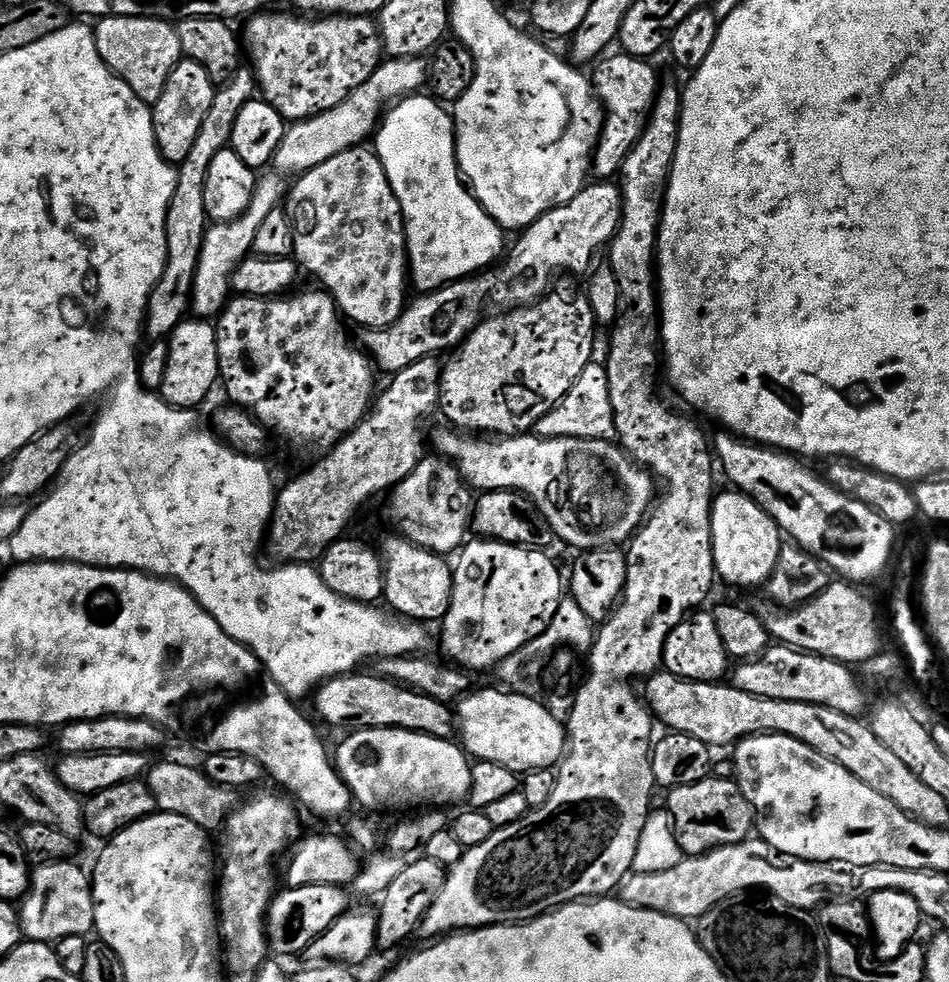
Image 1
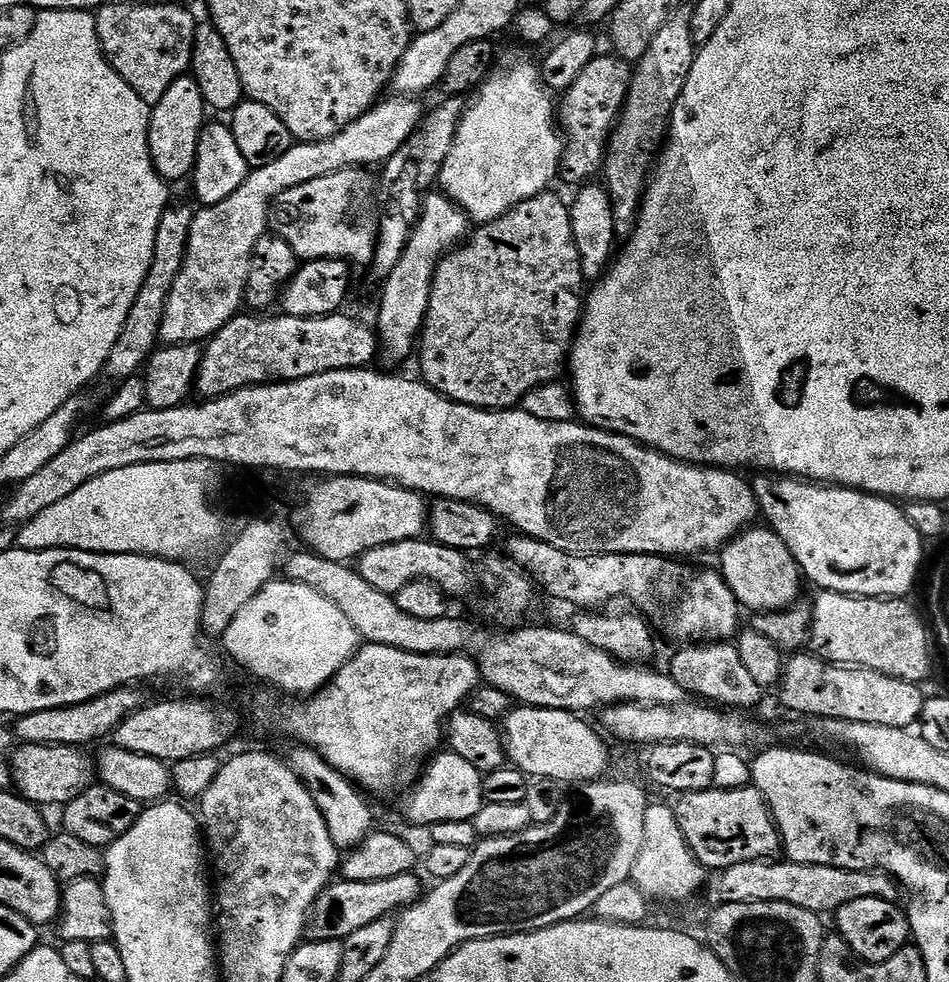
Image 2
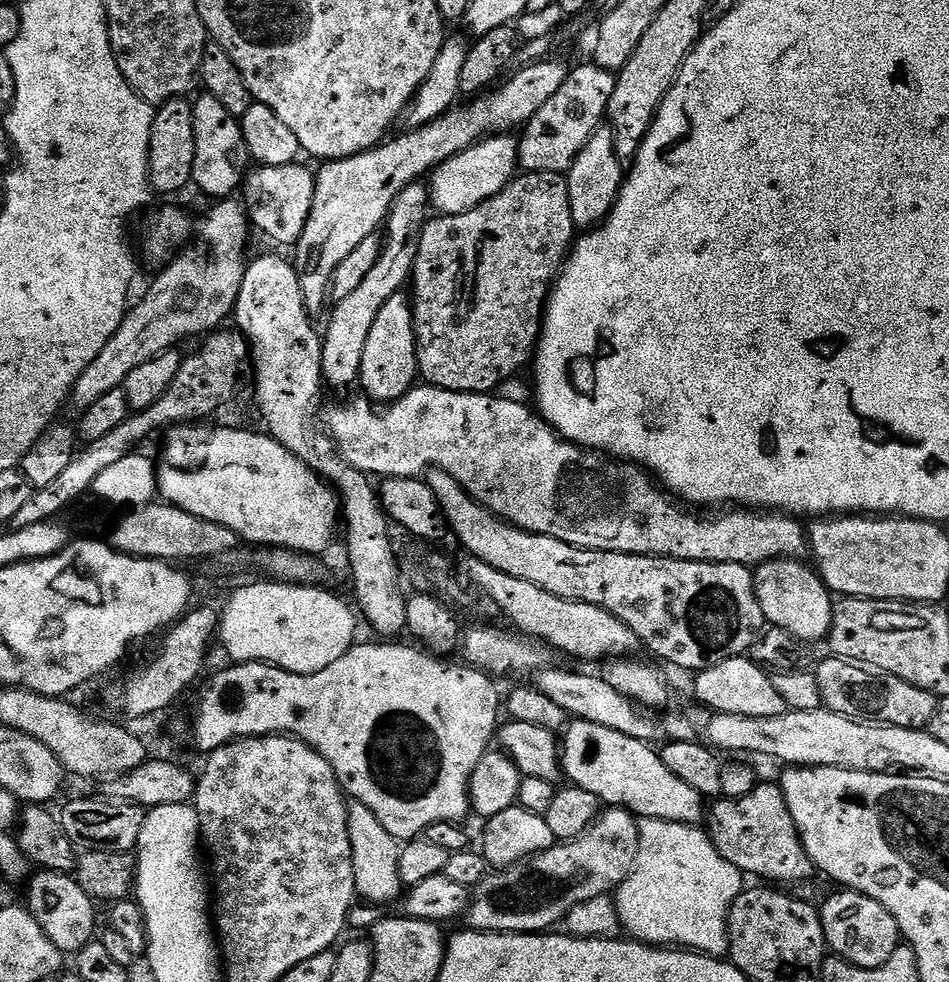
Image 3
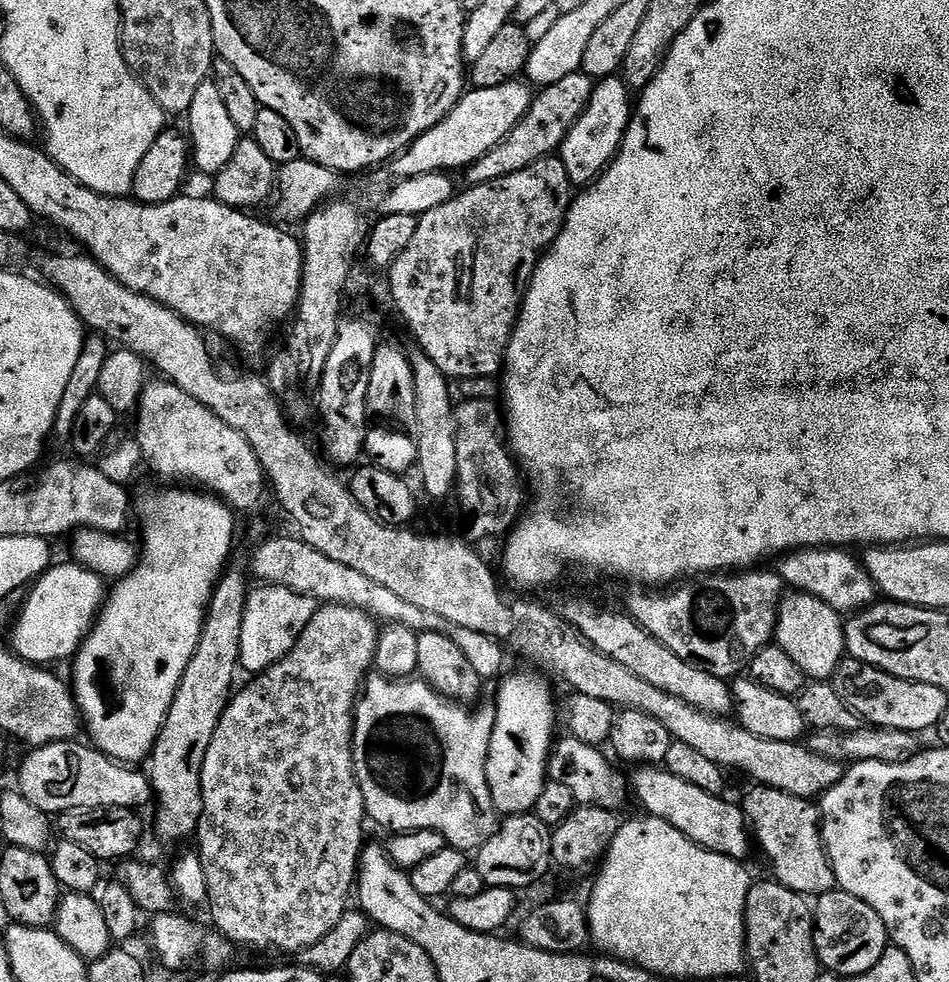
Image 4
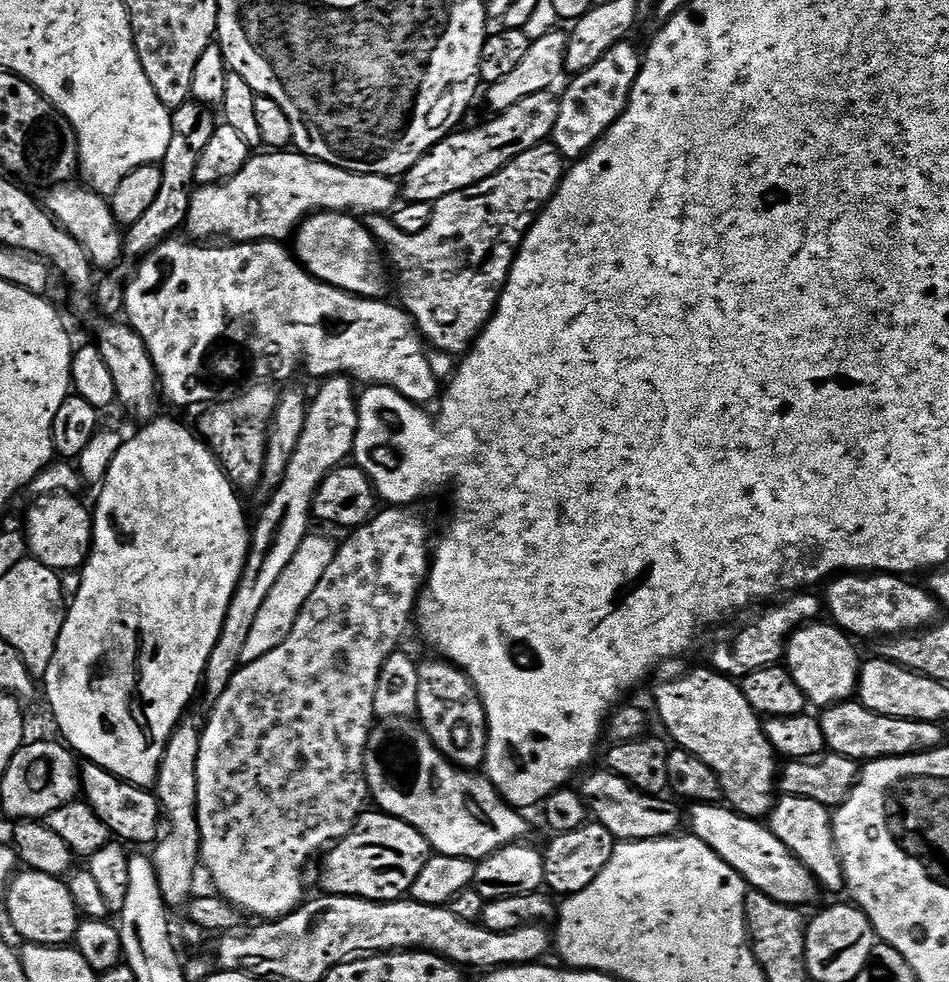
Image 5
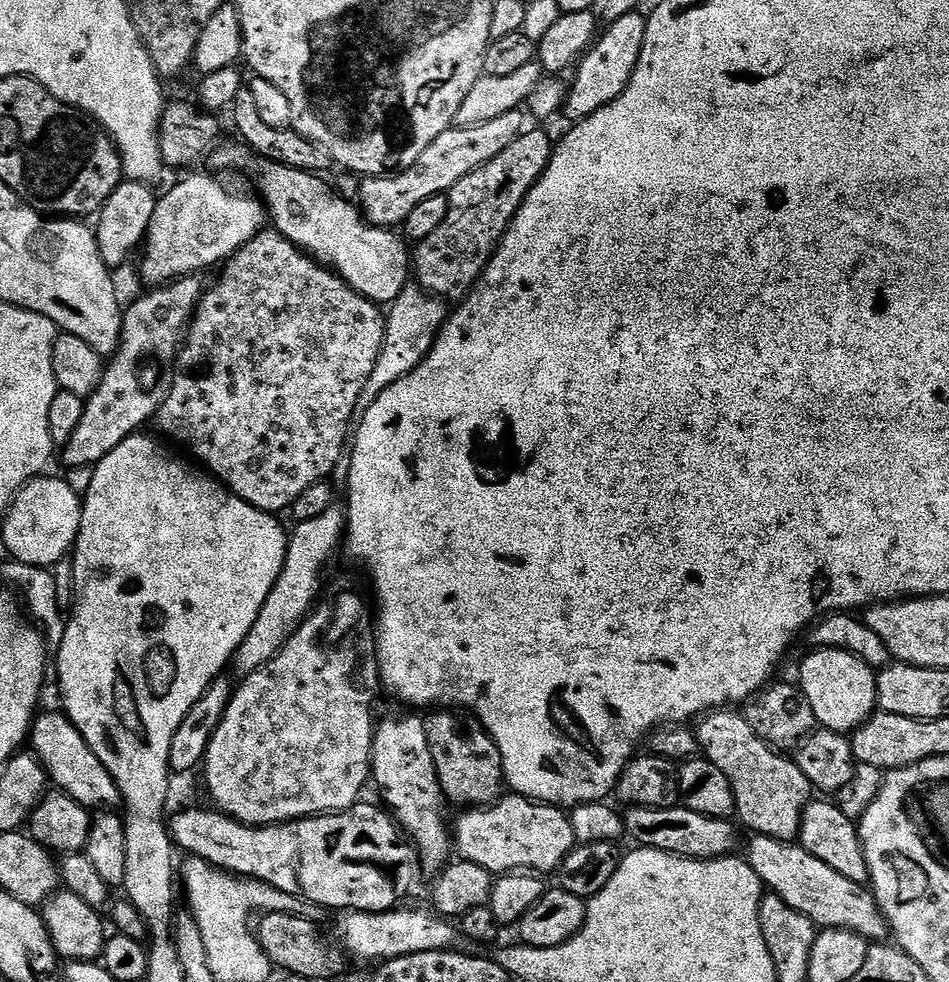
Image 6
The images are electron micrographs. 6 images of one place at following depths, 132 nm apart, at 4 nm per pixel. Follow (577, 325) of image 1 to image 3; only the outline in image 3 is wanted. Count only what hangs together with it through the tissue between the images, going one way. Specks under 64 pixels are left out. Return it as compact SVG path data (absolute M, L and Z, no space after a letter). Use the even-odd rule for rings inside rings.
M524 172L508 181L508 185L494 198L474 206L474 210L466 210L466 214L446 216L437 215L429 219L424 227L422 242L418 246L418 258L412 267L410 281L410 296L412 299L413 322L416 329L416 352L419 364L419 375L433 388L445 388L451 392L483 392L495 393L500 382L517 375L519 368L529 367L540 342L540 334L544 322L544 314L548 297L552 291L553 281L560 275L568 253L574 243L578 229L572 211L570 210L570 190L568 177L564 174L550 174L549 172Z

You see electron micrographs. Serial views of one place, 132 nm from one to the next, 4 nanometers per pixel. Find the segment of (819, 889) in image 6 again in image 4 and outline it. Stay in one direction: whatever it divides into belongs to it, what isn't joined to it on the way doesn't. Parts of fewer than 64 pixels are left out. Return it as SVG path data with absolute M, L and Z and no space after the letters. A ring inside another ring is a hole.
M640 766L630 776L630 788L640 799L640 804L649 816L657 816L667 824L672 824L679 832L686 834L698 846L708 848L732 860L747 861L748 840L750 844L750 829L745 821L744 813L739 803L731 804L723 800L720 794L702 790L690 782L682 782L674 774L670 774L660 766Z

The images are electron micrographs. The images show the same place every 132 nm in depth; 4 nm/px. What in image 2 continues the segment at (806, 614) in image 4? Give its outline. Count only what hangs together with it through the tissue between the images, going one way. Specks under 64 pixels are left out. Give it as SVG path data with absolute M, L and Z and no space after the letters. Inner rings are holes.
M753 526L731 540L719 553L718 571L736 595L736 601L753 613L788 609L802 596L802 573L794 554L767 526Z

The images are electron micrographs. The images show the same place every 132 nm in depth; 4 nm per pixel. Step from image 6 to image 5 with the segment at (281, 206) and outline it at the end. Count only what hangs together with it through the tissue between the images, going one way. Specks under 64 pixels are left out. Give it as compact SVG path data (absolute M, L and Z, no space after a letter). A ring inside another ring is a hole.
M313 212L305 218L304 223L294 233L294 255L303 264L304 269L314 278L326 282L335 288L341 288L352 292L355 296L371 296L380 298L385 295L388 284L390 288L390 276L384 273L386 260L382 255L382 249L375 236L364 227L363 223L355 215L346 212Z

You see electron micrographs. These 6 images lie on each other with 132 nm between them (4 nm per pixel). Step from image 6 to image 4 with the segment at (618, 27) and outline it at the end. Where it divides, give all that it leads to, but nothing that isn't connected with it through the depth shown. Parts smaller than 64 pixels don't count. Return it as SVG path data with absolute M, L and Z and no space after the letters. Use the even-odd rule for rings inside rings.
M619 75L595 81L586 110L582 110L578 122L574 122L558 149L560 161L566 166L566 174L570 174L573 185L592 184L616 157L634 111L633 97L628 95L630 89Z

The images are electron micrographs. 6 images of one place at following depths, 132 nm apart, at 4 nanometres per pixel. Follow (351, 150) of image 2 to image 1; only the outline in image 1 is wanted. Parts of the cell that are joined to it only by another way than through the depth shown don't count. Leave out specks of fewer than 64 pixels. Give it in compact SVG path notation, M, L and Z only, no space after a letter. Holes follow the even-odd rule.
M280 174L271 175L261 175L257 179L254 198L250 198L250 206L246 206L246 210L238 218L234 218L228 224L213 223L205 231L202 254L198 262L198 274L194 278L192 287L190 307L197 317L216 318L223 312L232 292L234 270L243 260L248 259L254 246L254 237L258 234L258 229L262 227L262 222L266 222L266 217L281 207L286 196L285 177Z

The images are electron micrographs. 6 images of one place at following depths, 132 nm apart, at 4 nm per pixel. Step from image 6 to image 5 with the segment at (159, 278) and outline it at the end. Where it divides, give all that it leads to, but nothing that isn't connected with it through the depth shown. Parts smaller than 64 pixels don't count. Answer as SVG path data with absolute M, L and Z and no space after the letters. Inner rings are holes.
M264 150L261 153L261 156L249 155L242 170L223 184L205 184L193 191L186 223L187 235L193 241L223 238L228 242L284 242L313 212L388 214L397 207L402 188L391 176L342 170L295 150Z

